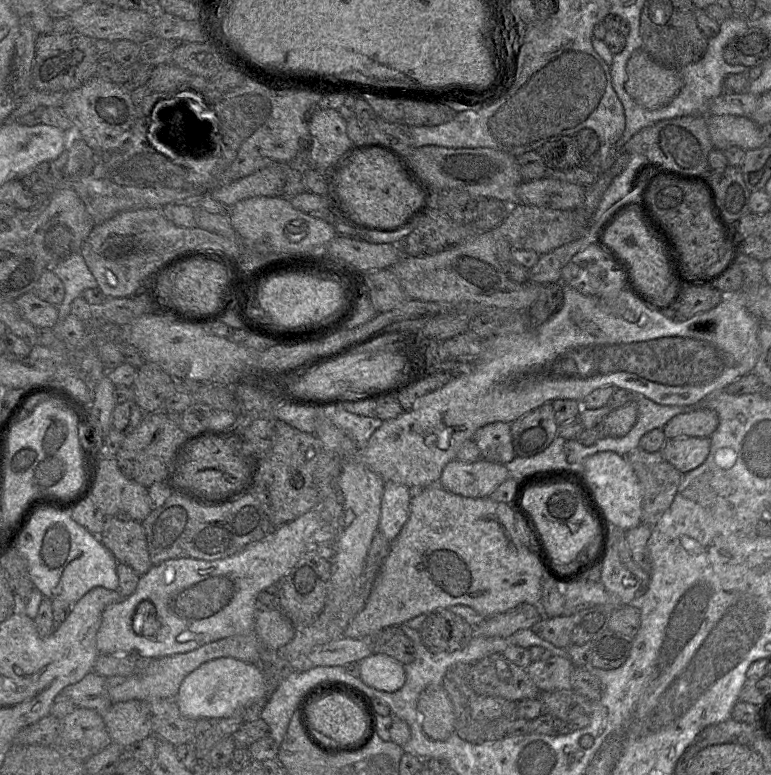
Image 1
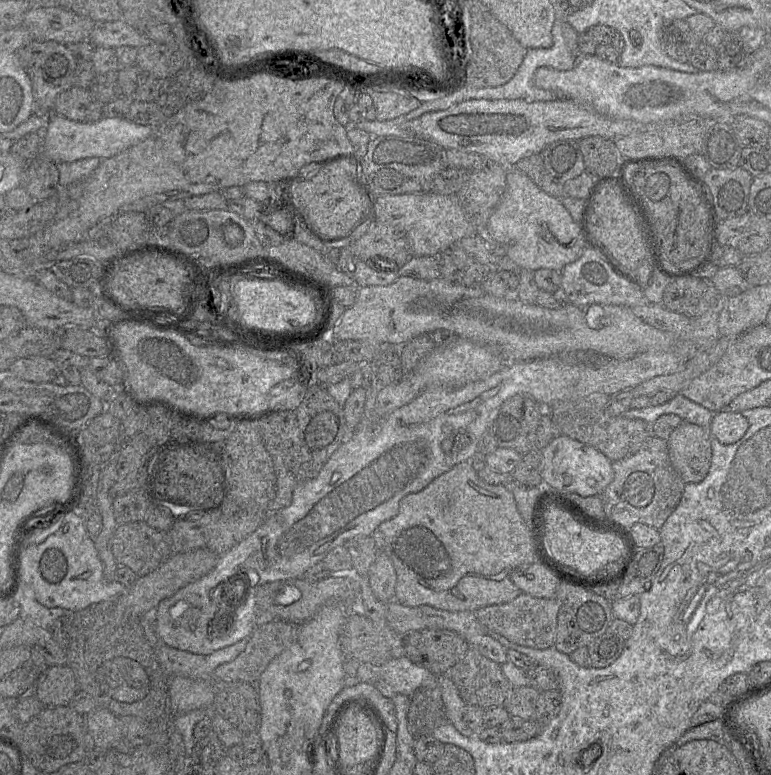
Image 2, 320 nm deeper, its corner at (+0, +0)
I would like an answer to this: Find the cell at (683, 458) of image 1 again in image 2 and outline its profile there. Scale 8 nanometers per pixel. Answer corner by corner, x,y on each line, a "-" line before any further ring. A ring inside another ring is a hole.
724,409
714,412
709,430
722,444
734,444
746,434
749,421
741,412

